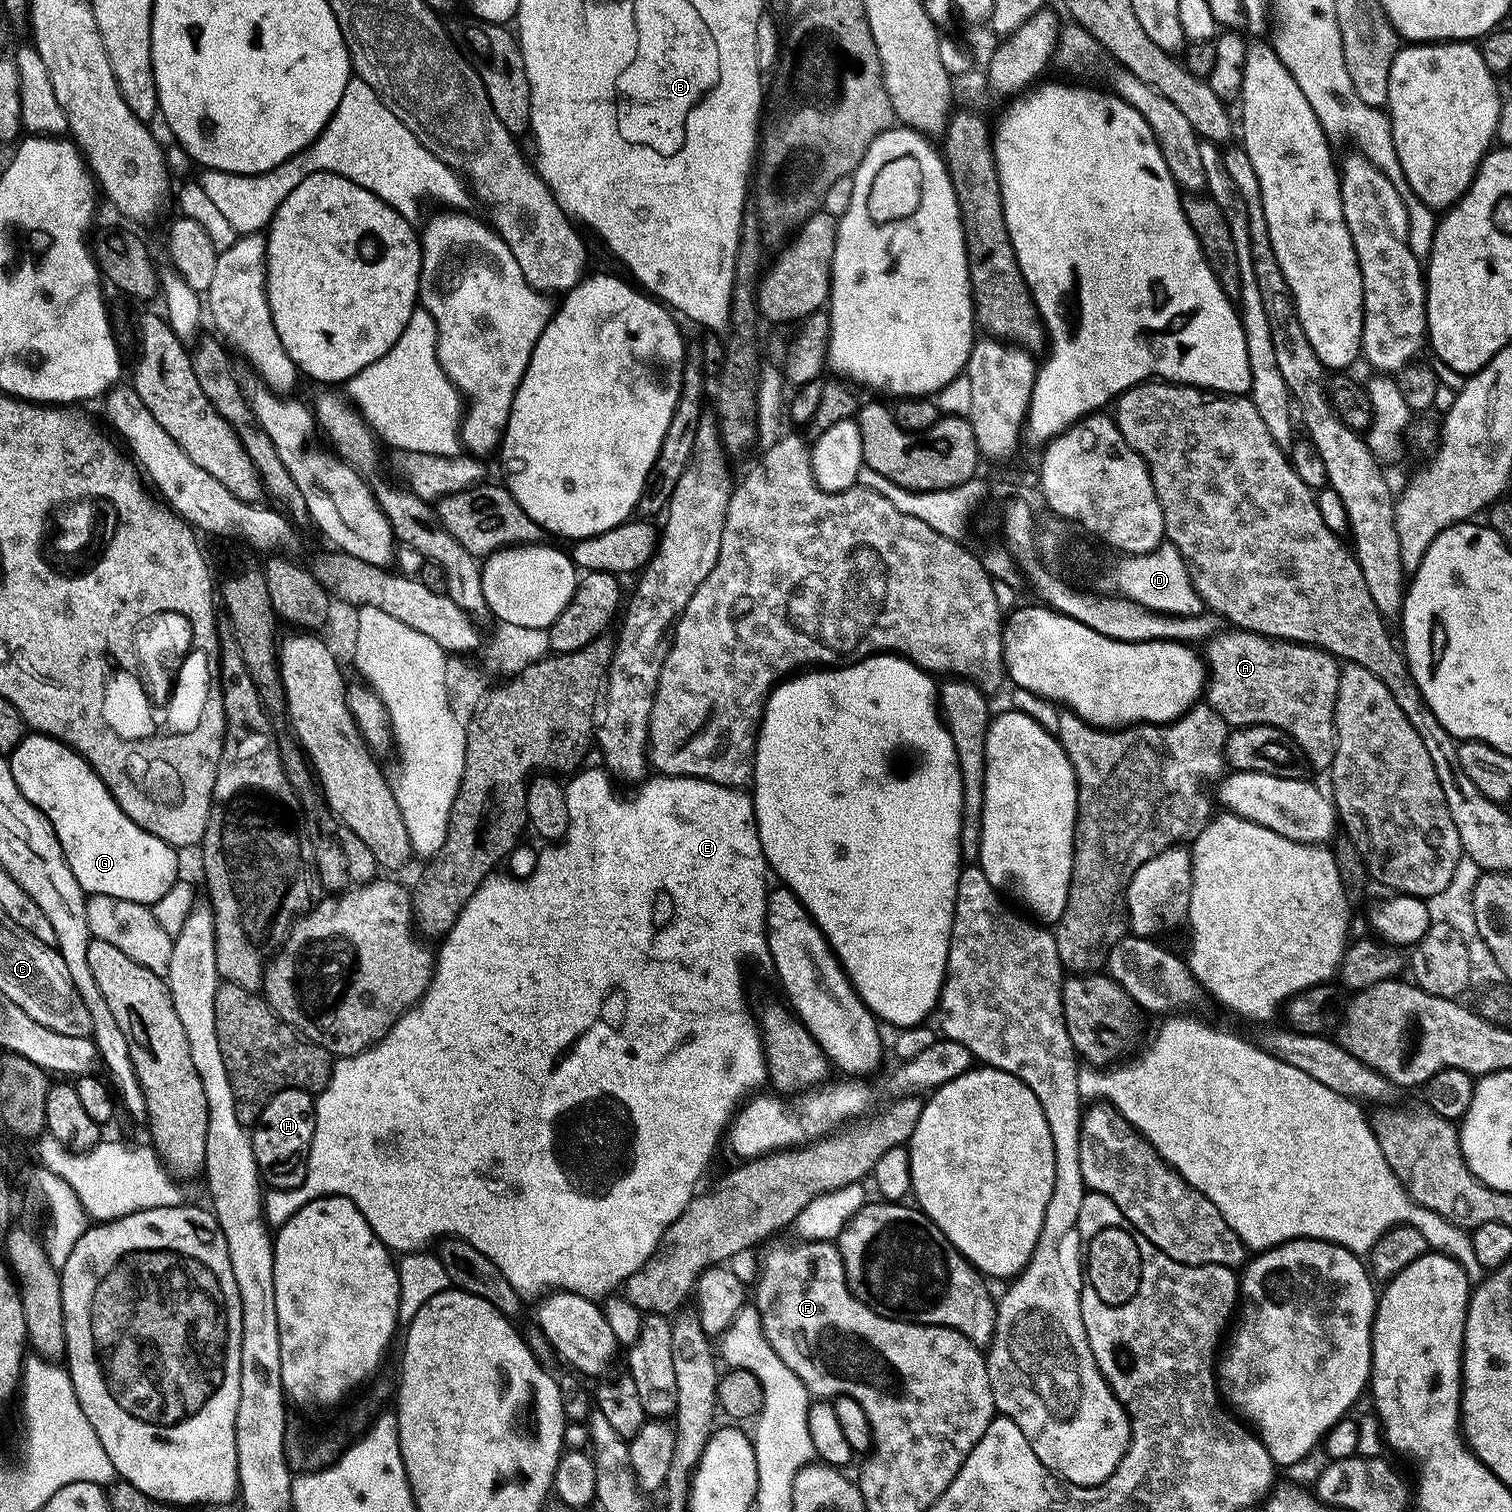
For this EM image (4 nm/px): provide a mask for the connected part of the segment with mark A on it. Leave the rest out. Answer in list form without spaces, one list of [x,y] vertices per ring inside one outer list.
[[[1230,630],[1232,632],[1221,631],[1207,641],[1208,654],[1206,653],[1207,671],[1210,673],[1210,679],[1206,687],[1206,704],[1228,723],[1229,729],[1253,728],[1261,724],[1262,726],[1274,726],[1282,730],[1288,737],[1294,741],[1302,753],[1303,759],[1308,760],[1316,768],[1331,769],[1334,758],[1336,757],[1336,703],[1338,702],[1338,690],[1340,689],[1340,674],[1342,664],[1332,653],[1324,651],[1323,648],[1309,646],[1307,644],[1294,644],[1291,642],[1281,642],[1278,640],[1269,640],[1266,636],[1257,636],[1252,632],[1242,632],[1239,630]]]

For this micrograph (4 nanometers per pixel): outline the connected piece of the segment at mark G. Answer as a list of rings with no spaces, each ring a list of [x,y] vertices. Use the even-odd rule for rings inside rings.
[[[30,734],[12,753],[10,763],[18,790],[22,790],[24,797],[52,824],[70,870],[74,870],[74,878],[78,878],[82,890],[89,897],[113,896],[135,904],[155,906],[162,898],[166,898],[166,894],[170,894],[170,890],[181,879],[181,853],[171,844],[162,842],[162,838],[140,829],[121,810],[102,778],[76,749],[69,748],[61,740]]]

